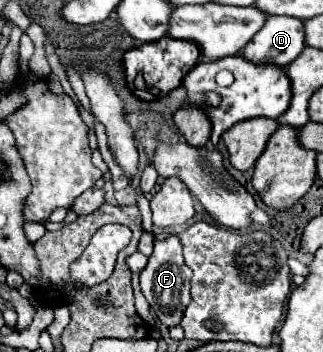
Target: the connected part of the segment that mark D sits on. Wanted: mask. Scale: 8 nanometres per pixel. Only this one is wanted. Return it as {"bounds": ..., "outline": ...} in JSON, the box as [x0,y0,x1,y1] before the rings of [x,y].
{"bounds":[240,16,304,68],"outline":[[[268,16],[254,40],[242,48],[240,56],[254,64],[274,64],[286,68],[304,50],[304,24],[288,16]]]}

